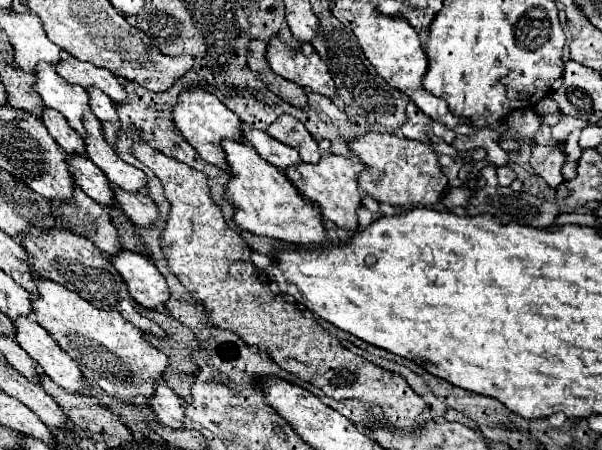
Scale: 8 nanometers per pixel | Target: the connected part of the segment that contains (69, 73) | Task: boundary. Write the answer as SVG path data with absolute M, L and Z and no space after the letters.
M70 54L62 56L62 64L56 64L56 72L70 84L78 84L82 88L100 88L116 104L128 100L124 84L112 72L88 62L80 62Z

